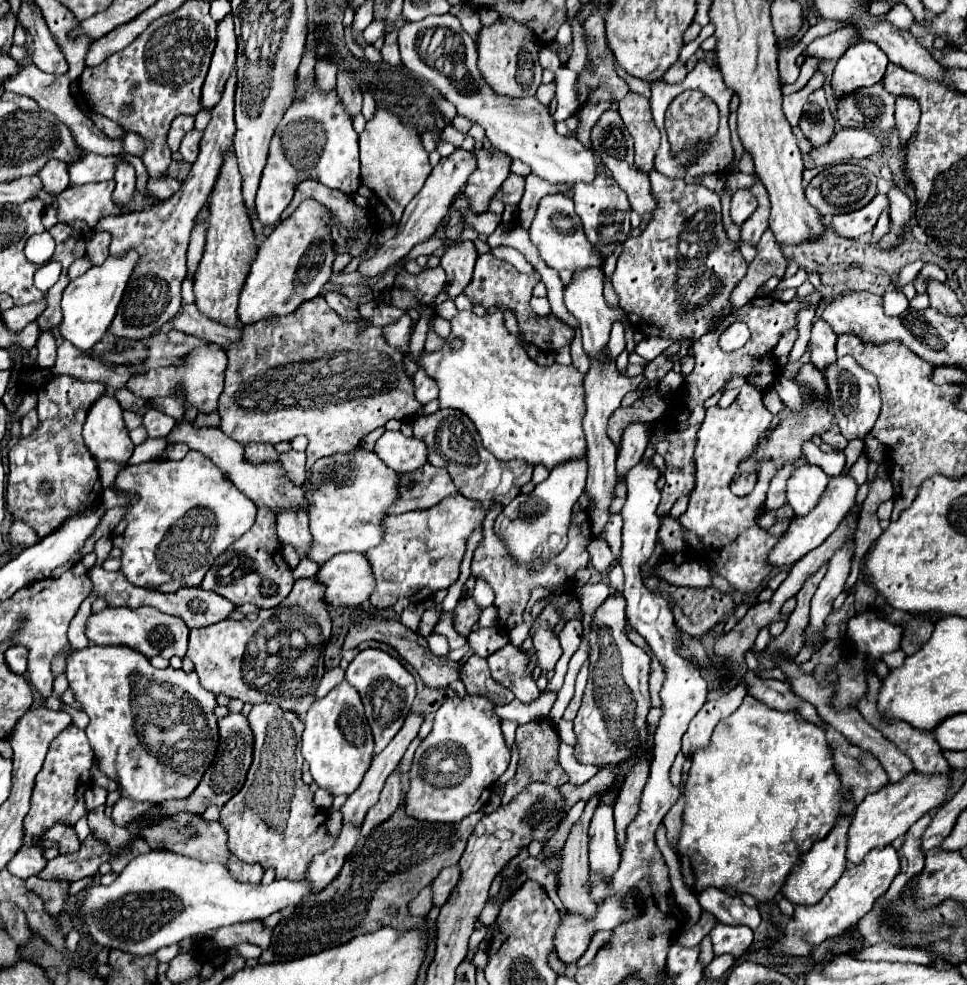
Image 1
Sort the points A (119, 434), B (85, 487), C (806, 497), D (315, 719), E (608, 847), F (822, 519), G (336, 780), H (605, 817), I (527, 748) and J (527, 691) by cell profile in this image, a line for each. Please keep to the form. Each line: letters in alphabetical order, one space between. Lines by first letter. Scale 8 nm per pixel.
A
B
C
D G
E H
F
I
J

